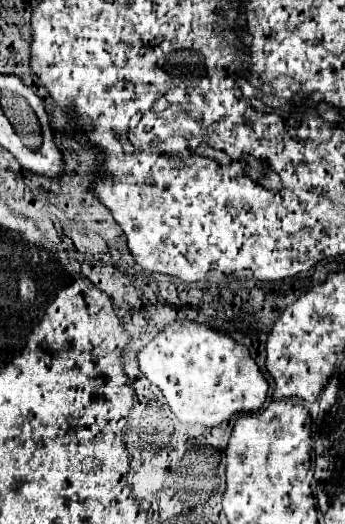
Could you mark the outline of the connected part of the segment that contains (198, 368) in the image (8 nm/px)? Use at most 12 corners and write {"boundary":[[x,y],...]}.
{"boundary":[[171,323],[141,373],[183,423],[261,409],[269,383],[247,347]]}

